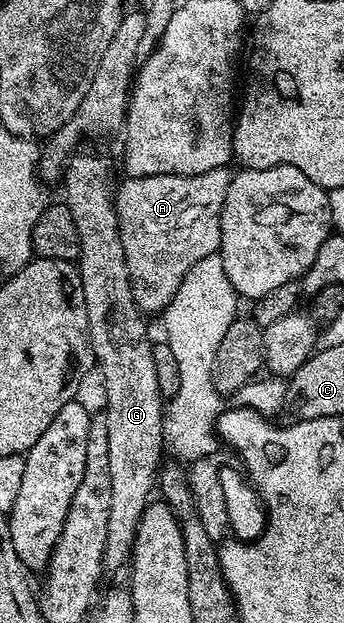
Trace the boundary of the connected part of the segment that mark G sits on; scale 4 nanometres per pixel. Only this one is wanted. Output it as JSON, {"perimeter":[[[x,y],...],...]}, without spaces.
{"perimeter":[[[76,152],[74,156],[68,160],[65,166],[65,174],[61,181],[63,189],[67,192],[65,203],[69,207],[69,211],[73,215],[73,223],[77,223],[77,231],[81,235],[81,251],[77,268],[79,270],[79,278],[81,279],[81,287],[83,288],[83,298],[85,299],[85,311],[87,312],[87,328],[91,339],[91,351],[94,360],[97,362],[97,373],[103,376],[103,385],[107,388],[107,426],[105,432],[107,435],[107,446],[109,447],[109,475],[111,476],[111,486],[113,487],[113,496],[109,502],[109,527],[105,535],[105,551],[103,552],[103,567],[108,574],[115,573],[119,568],[126,566],[132,560],[132,549],[134,547],[135,536],[137,535],[138,521],[142,517],[142,513],[146,511],[146,507],[152,500],[151,492],[154,494],[157,489],[157,478],[161,472],[161,464],[163,453],[165,457],[165,442],[163,439],[163,418],[165,416],[165,399],[159,393],[159,384],[157,383],[157,367],[155,362],[157,354],[151,350],[151,341],[147,338],[147,325],[143,322],[141,307],[135,302],[135,296],[131,290],[131,280],[129,279],[129,271],[125,263],[125,251],[121,247],[121,231],[119,230],[119,220],[117,219],[117,211],[115,210],[115,202],[113,200],[113,181],[111,185],[111,165],[103,157],[98,157],[95,153]]]}

